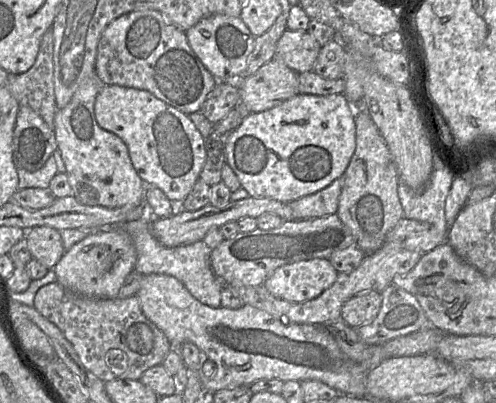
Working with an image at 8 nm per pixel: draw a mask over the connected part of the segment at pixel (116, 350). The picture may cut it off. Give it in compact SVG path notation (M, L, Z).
M56 281L37 291L33 306L60 329L72 344L82 364L104 382L116 379L139 380L147 369L162 364L172 349L166 335L143 314L136 295L123 299L88 298L65 289Z

